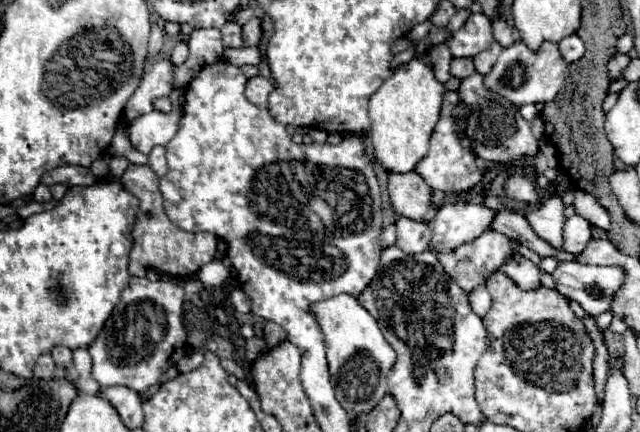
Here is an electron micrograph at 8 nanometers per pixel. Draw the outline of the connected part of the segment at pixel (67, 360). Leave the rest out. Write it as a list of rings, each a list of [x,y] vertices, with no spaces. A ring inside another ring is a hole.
[[[55,346],[55,348],[51,350],[51,356],[53,356],[55,364],[63,364],[67,370],[71,370],[71,366],[73,366],[73,356],[71,356],[71,350],[69,350],[69,348],[65,348],[65,346]]]

